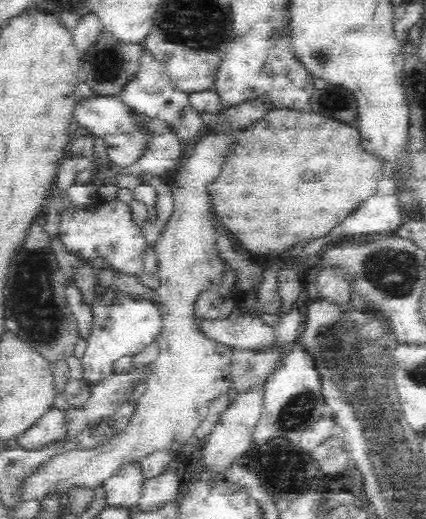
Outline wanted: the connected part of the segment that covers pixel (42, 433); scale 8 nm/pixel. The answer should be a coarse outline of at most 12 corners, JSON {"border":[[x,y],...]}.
{"border":[[53,408],[17,437],[25,450],[63,441],[66,412]]}

